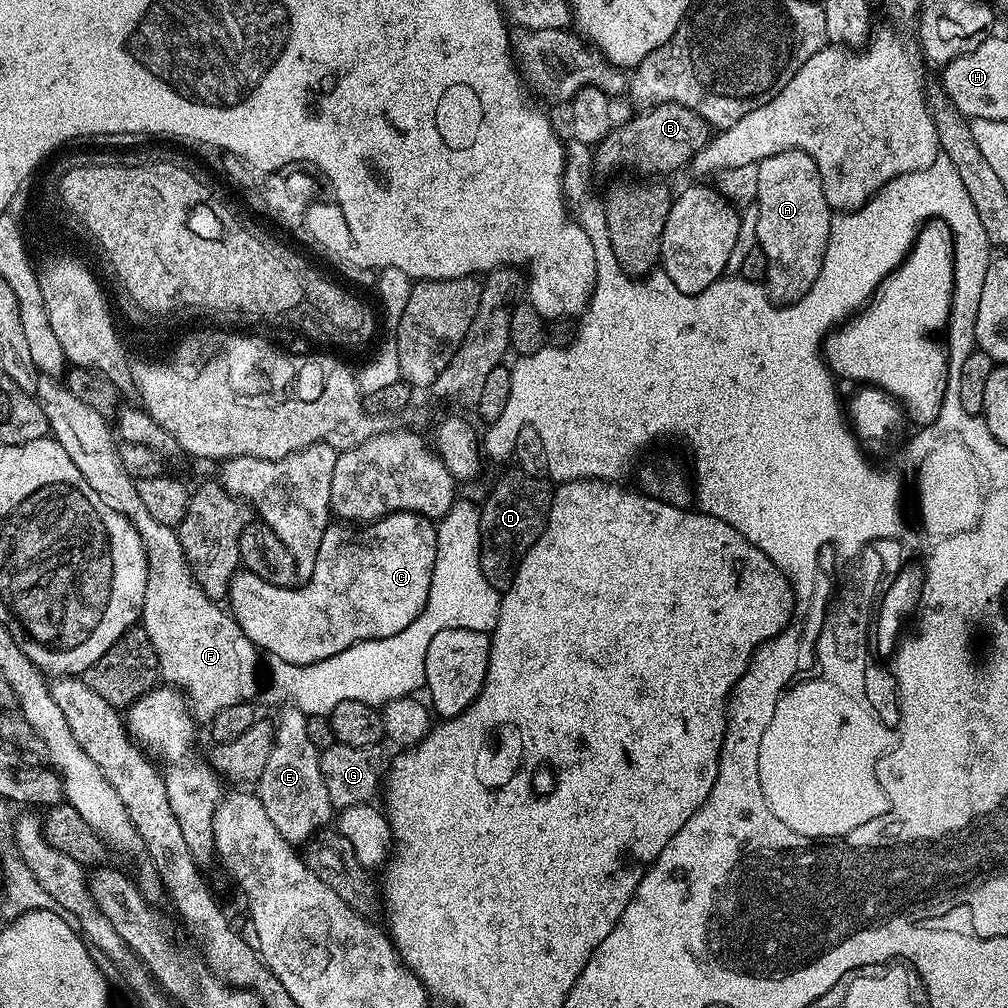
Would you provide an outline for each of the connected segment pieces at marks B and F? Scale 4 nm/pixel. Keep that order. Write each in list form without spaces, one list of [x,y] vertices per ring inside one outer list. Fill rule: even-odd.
[[[653,104],[640,110],[633,118],[632,124],[624,124],[613,127],[607,138],[594,148],[594,168],[597,173],[608,176],[611,172],[620,172],[623,168],[629,168],[636,174],[648,174],[644,172],[676,172],[680,167],[691,165],[693,158],[702,150],[710,139],[710,129],[706,121],[694,110],[677,104]]]
[[[37,379],[34,395],[42,414],[46,414],[51,435],[70,454],[70,462],[78,466],[82,478],[90,482],[90,490],[128,517],[138,530],[148,563],[140,620],[154,646],[163,683],[183,693],[189,711],[200,722],[211,722],[226,706],[251,701],[258,692],[256,667],[262,664],[256,645],[246,638],[234,617],[200,589],[186,562],[177,529],[146,514],[146,506],[138,498],[137,481],[116,453],[117,441],[109,421],[76,398],[59,379]]]

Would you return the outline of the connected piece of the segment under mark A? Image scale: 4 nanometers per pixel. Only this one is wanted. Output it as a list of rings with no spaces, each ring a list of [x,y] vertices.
[[[790,150],[760,161],[758,192],[754,203],[758,210],[757,242],[768,259],[766,287],[777,305],[794,302],[818,278],[824,265],[826,246],[834,209],[826,202],[822,174],[810,154]]]

